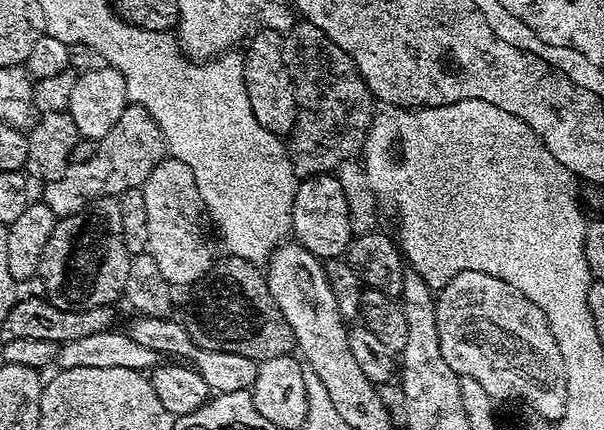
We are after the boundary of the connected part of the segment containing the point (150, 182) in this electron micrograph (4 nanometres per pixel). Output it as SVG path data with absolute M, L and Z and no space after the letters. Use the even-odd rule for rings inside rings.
M162 159L141 185L141 191L144 195L144 207L148 211L148 243L150 244L148 252L171 285L193 286L195 281L201 279L214 266L216 254L210 250L210 241L206 238L207 222L204 220L204 206L192 171L184 163L173 159Z

